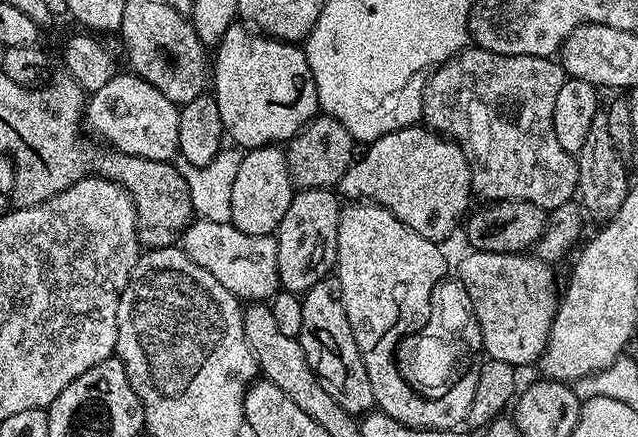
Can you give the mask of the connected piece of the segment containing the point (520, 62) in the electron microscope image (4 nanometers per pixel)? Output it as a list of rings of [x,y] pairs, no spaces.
[[[467,48],[455,58],[449,58],[443,66],[439,66],[426,82],[426,93],[422,95],[422,118],[425,125],[431,130],[437,130],[439,134],[454,139],[461,146],[466,154],[466,159],[470,162],[470,175],[472,176],[472,190],[478,194],[482,200],[490,202],[505,202],[511,198],[521,202],[531,202],[541,206],[543,210],[549,212],[555,210],[560,204],[571,201],[575,197],[578,188],[578,159],[573,154],[564,152],[560,148],[560,140],[556,140],[556,128],[552,120],[552,112],[556,108],[556,92],[566,83],[567,75],[562,68],[561,61],[554,58],[541,58],[535,54],[521,54],[512,56],[511,54],[497,54],[477,48]]]

